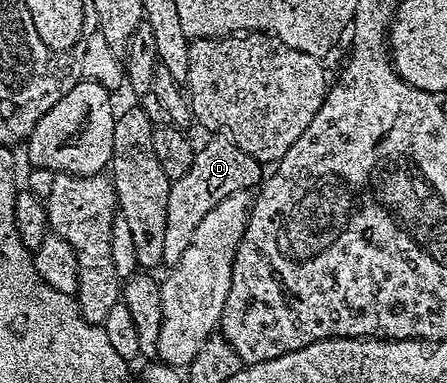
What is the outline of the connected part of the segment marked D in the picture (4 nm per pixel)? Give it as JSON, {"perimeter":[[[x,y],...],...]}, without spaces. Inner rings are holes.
{"perimeter":[[[221,136],[207,137],[203,146],[194,151],[192,168],[188,168],[188,176],[180,176],[180,180],[171,182],[168,192],[168,228],[164,228],[163,263],[172,268],[184,256],[188,244],[192,244],[192,236],[200,225],[200,220],[220,204],[232,192],[250,190],[263,181],[263,163],[258,162],[248,152],[244,152],[231,138]]]}

